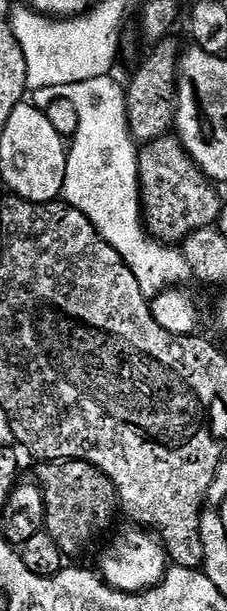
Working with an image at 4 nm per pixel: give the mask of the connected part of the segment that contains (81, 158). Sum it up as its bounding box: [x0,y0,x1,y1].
[40,76,195,300]

